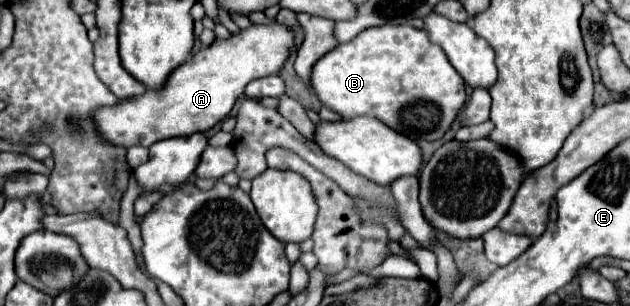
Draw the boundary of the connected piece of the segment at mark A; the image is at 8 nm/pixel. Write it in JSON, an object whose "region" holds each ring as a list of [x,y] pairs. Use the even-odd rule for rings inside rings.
{"region":[[[274,21],[268,25],[252,23],[228,39],[214,39],[212,45],[200,49],[192,59],[172,71],[166,87],[160,91],[148,89],[136,99],[96,111],[94,121],[100,135],[122,147],[150,147],[162,139],[186,137],[214,127],[230,115],[234,103],[244,95],[250,81],[276,75],[284,67],[290,51],[296,47],[294,37],[292,27]]]}

